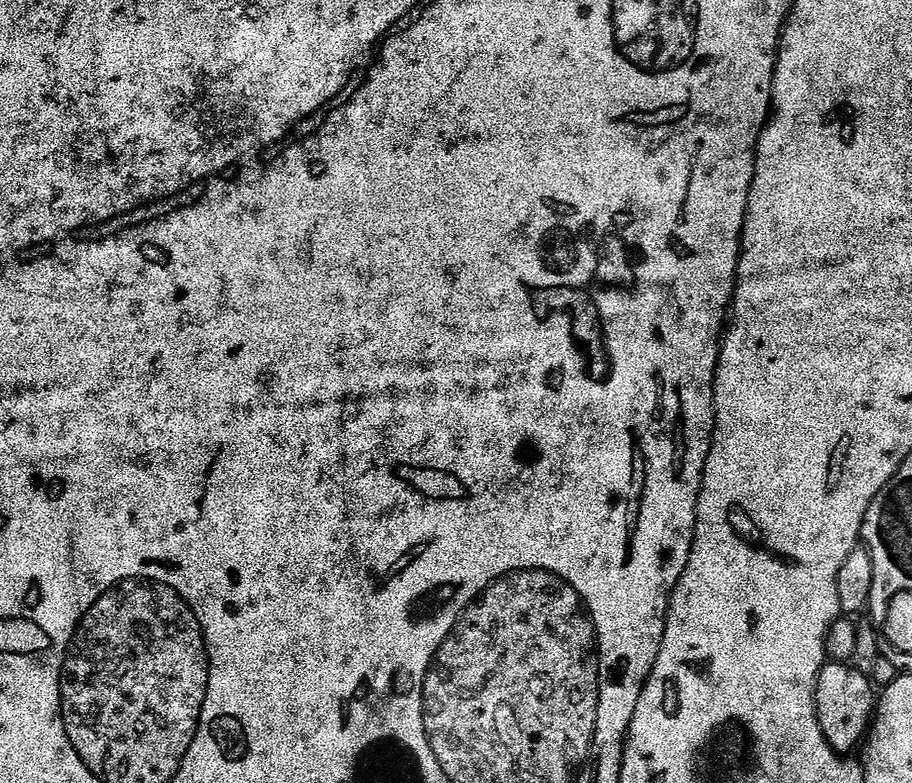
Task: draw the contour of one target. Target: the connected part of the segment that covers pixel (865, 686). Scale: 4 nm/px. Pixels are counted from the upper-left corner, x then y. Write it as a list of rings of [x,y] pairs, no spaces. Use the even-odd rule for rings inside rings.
[[[825,663],[816,683],[816,713],[818,726],[826,734],[826,742],[837,754],[852,754],[863,745],[874,719],[878,692],[869,676],[862,674],[851,663]]]

